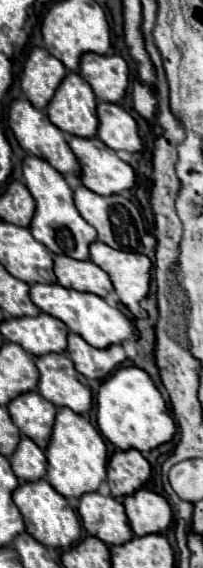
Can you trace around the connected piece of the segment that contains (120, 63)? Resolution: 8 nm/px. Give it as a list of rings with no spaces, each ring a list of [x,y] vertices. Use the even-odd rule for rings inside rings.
[[[85,54],[81,58],[79,74],[89,82],[97,100],[119,103],[128,88],[128,65],[121,56]]]

